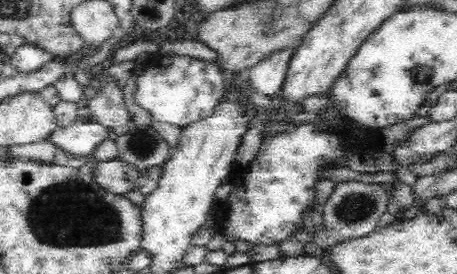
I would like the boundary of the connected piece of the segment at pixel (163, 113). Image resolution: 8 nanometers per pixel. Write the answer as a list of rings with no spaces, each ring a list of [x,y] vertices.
[[[154,56],[150,63],[147,70],[137,74],[134,98],[139,106],[150,112],[152,121],[166,122],[183,129],[213,113],[214,107],[225,92],[222,74],[216,64],[182,56]]]

